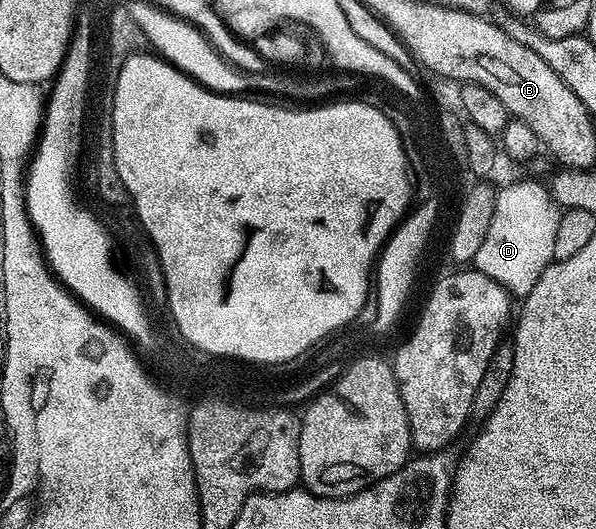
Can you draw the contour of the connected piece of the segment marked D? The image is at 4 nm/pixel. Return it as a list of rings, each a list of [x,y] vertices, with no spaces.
[[[527,180],[500,187],[496,191],[493,218],[485,226],[481,247],[473,261],[474,269],[493,278],[510,295],[525,298],[554,261],[554,235],[560,221],[559,213],[558,205],[544,185]]]

